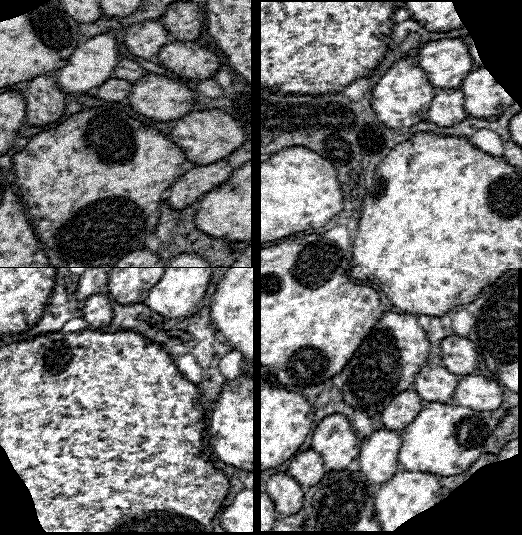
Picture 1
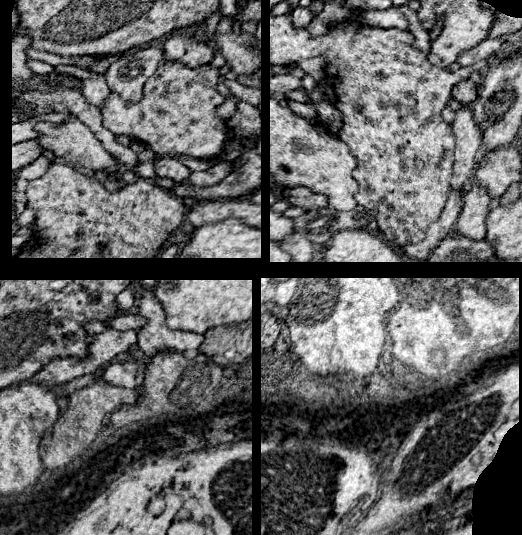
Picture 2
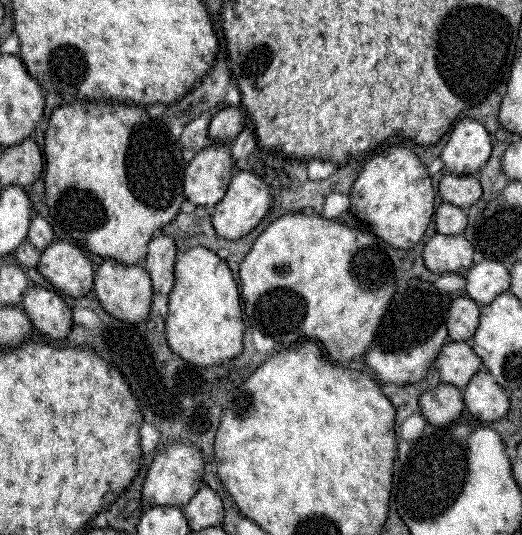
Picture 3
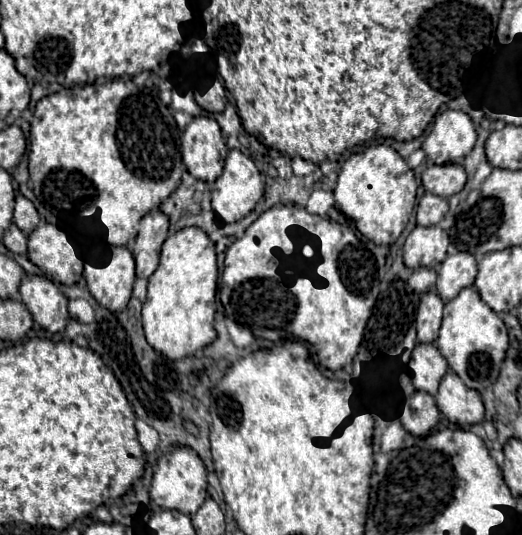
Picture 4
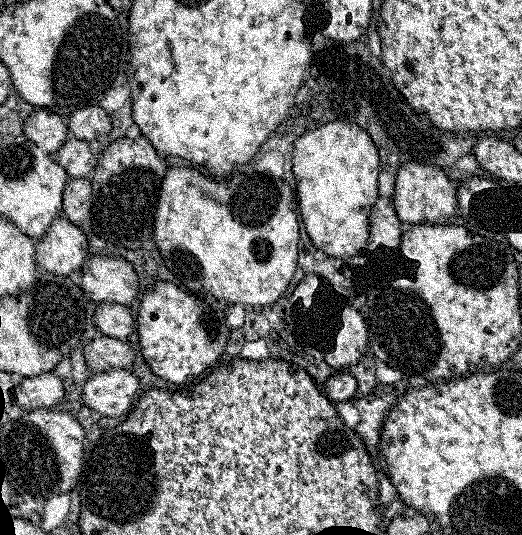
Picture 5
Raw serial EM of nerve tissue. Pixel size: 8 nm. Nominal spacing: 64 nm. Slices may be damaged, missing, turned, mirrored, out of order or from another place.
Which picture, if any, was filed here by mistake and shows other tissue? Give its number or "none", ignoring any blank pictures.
2

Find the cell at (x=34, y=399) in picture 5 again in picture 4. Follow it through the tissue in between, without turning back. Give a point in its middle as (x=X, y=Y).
(x=511, y=147)

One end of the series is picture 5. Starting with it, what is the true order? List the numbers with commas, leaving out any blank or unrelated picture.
5, 1, 3, 4

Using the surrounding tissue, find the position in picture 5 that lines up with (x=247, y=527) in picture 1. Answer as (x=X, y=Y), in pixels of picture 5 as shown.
(x=100, y=398)

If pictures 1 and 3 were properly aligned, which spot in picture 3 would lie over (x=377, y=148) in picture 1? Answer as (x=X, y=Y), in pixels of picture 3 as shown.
(x=208, y=419)

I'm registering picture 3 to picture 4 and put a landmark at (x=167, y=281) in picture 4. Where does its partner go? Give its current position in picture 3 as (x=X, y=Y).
(x=189, y=299)

